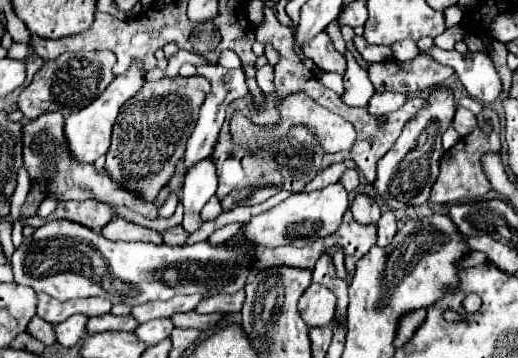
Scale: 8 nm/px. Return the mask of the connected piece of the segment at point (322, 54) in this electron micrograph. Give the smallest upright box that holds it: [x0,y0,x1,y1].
[304,33,346,75]

